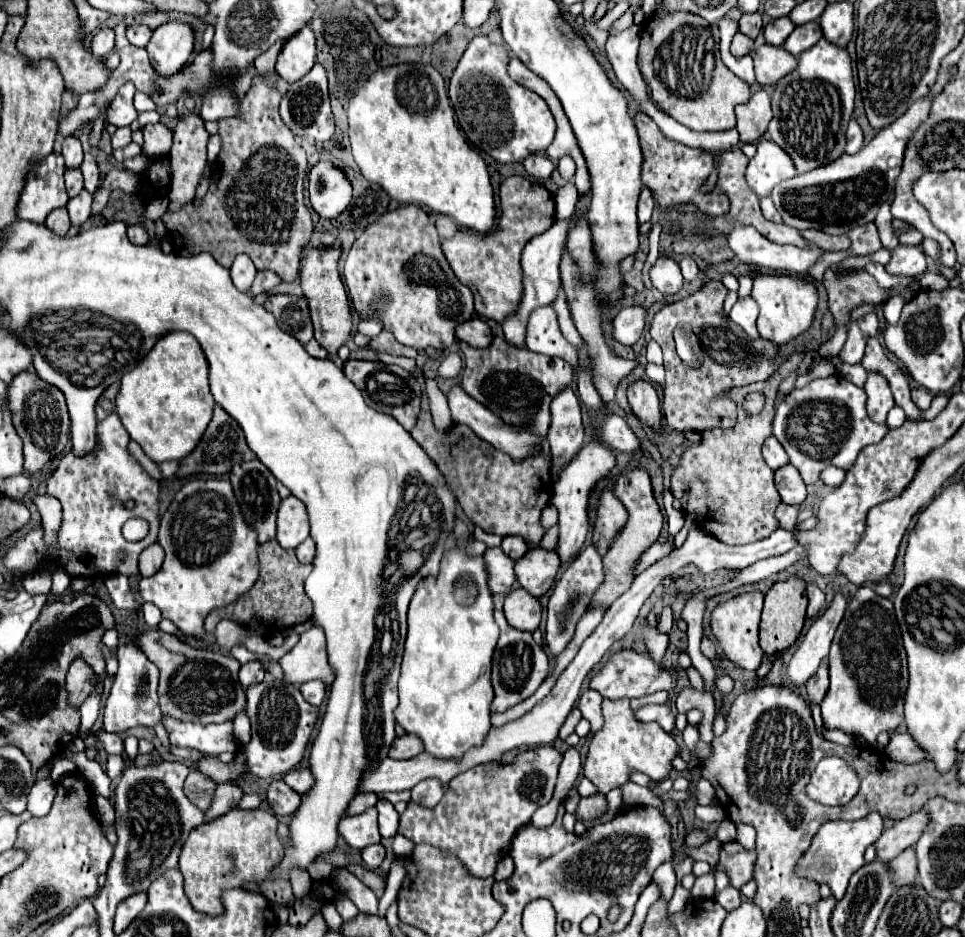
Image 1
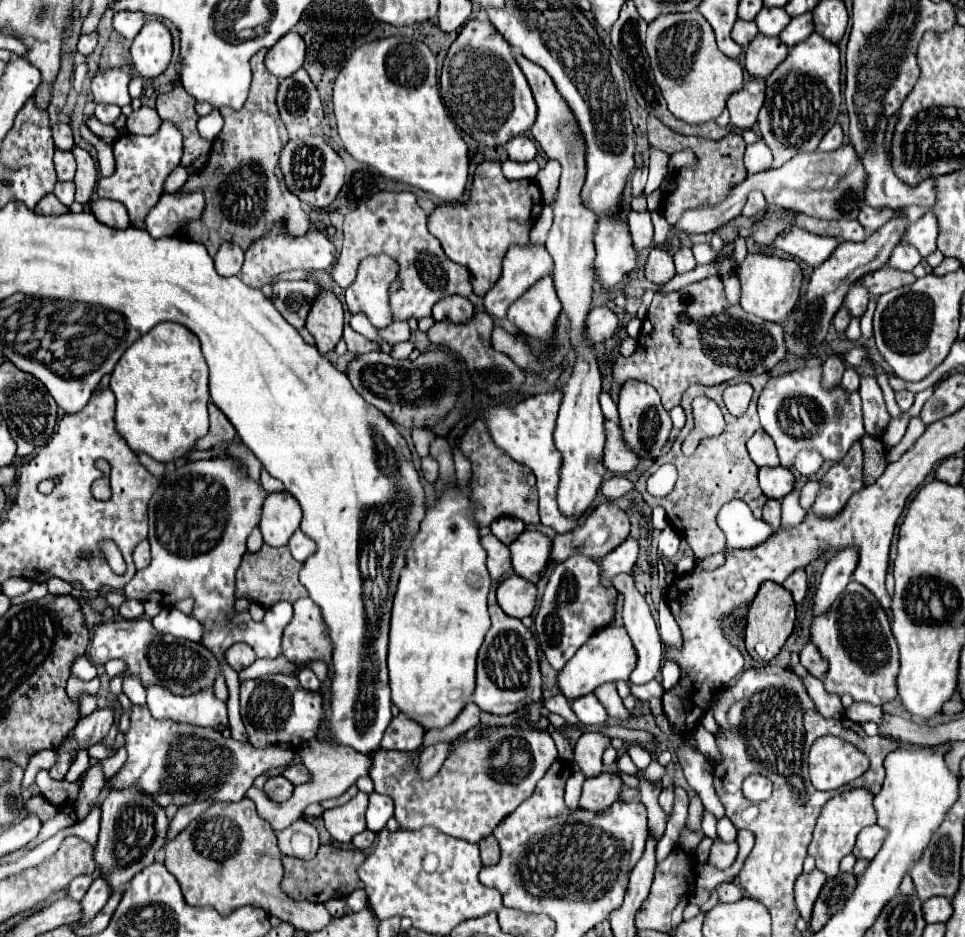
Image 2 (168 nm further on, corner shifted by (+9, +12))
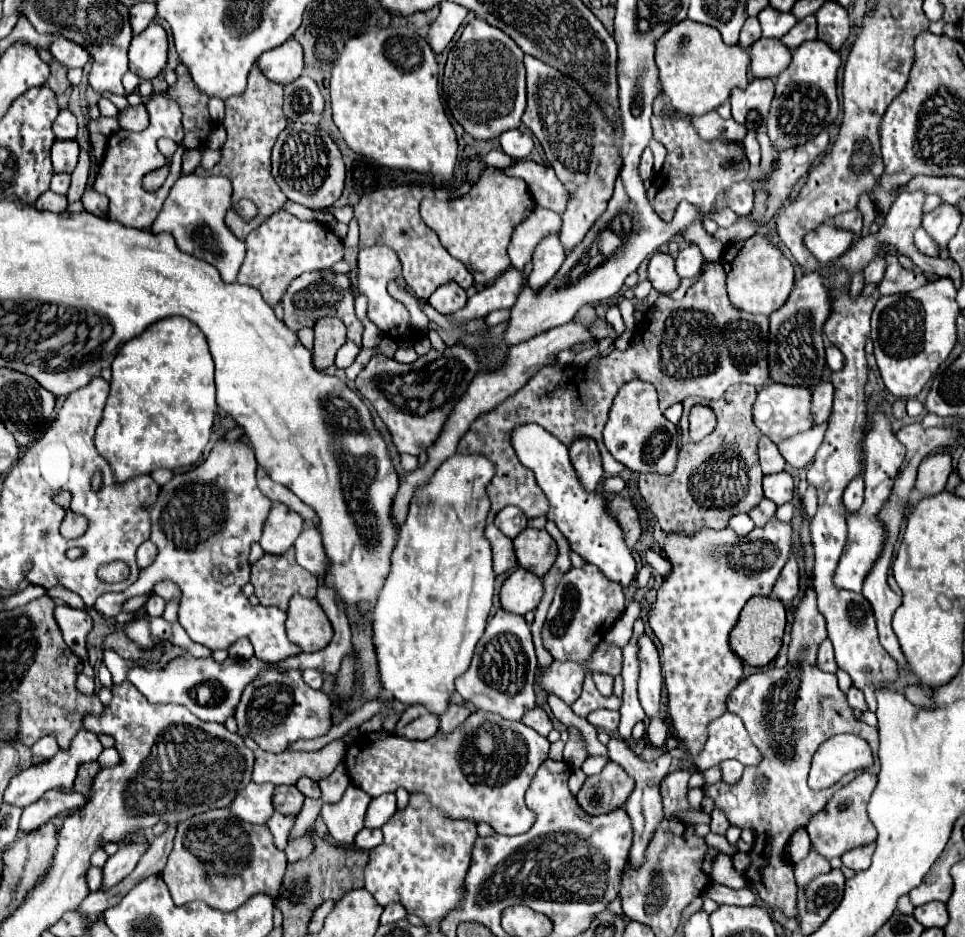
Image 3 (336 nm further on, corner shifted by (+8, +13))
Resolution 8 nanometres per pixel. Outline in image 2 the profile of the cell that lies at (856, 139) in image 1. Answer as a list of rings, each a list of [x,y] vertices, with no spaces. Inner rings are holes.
[[[835,124],[821,140],[819,144],[819,150],[821,152],[831,152],[831,150],[837,150],[839,146],[843,146],[843,130],[839,124]]]

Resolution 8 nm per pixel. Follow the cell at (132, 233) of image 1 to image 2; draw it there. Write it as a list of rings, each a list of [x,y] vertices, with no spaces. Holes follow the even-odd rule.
[[[95,200],[89,204],[91,206],[91,214],[103,222],[105,226],[111,226],[111,228],[129,228],[129,216],[127,216],[127,210],[125,206],[121,206],[121,202],[115,202],[115,200]]]

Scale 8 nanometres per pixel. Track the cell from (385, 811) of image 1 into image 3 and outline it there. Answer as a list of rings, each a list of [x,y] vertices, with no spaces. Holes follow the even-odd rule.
[[[384,793],[384,795],[370,801],[364,825],[368,829],[380,829],[394,813],[396,813],[396,795]]]

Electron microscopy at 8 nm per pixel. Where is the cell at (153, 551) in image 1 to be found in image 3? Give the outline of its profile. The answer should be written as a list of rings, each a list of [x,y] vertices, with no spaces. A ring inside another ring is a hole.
[[[146,541],[138,547],[138,553],[136,553],[136,561],[138,561],[138,567],[144,569],[148,567],[156,557],[156,545],[152,541]]]

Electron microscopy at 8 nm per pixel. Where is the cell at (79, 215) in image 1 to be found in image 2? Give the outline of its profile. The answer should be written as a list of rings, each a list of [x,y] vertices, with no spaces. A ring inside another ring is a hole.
[[[57,182],[53,194],[55,194],[65,206],[71,206],[71,204],[73,204],[73,196],[75,196],[75,184],[73,184],[73,182]]]

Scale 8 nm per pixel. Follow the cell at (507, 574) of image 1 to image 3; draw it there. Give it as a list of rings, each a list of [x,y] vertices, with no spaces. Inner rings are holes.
[[[494,525],[486,527],[486,539],[492,545],[492,559],[494,559],[494,573],[504,575],[510,573],[512,569],[518,567],[518,561],[514,557],[514,547],[512,539],[508,539],[500,529]]]

